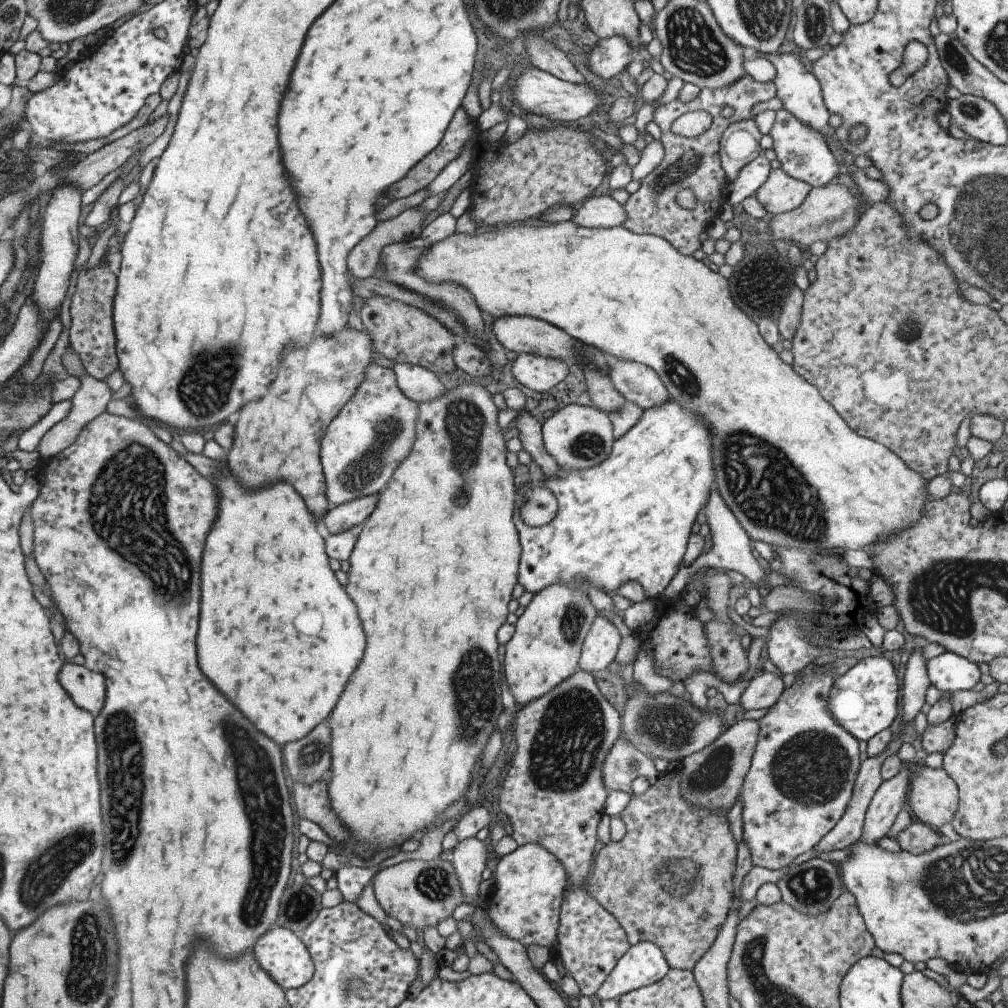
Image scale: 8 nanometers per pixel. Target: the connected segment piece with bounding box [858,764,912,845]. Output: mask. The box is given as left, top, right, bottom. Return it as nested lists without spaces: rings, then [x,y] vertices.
[[[904,764],[895,776],[882,781],[873,793],[864,812],[862,831],[858,838],[861,843],[875,845],[877,840],[886,836],[895,816],[906,803],[911,766]]]

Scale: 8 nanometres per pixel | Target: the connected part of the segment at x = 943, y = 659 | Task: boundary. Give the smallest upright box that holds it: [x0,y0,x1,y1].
[926,651,979,691]

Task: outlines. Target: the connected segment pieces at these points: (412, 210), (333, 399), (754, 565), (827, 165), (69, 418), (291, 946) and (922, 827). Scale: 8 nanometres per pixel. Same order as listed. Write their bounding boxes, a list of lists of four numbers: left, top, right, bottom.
[[346,207,427,279],[226,325,374,518],[657,487,768,601],[768,108,844,187],[36,373,111,461],[252,924,314,991],[896,821,945,855]]

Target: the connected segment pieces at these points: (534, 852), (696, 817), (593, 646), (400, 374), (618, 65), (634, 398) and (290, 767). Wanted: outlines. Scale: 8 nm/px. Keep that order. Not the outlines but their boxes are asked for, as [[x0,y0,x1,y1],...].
[[486,843,566,947],[583,770,736,971],[578,612,619,673],[394,363,446,403],[587,37,636,78],[603,354,668,410],[281,720,329,785]]

